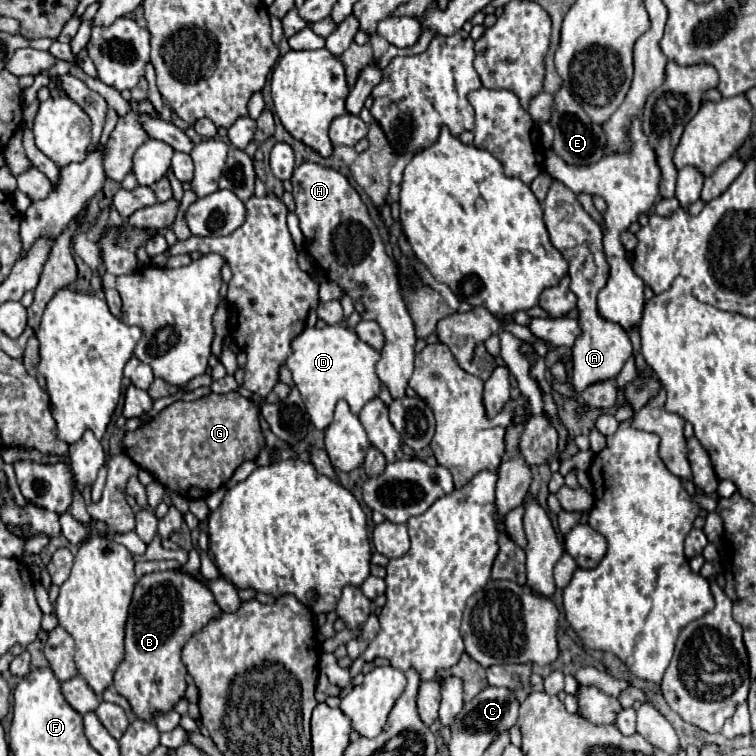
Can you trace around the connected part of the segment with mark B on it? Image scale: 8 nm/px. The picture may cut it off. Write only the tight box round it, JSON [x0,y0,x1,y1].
[114,570,222,722]

